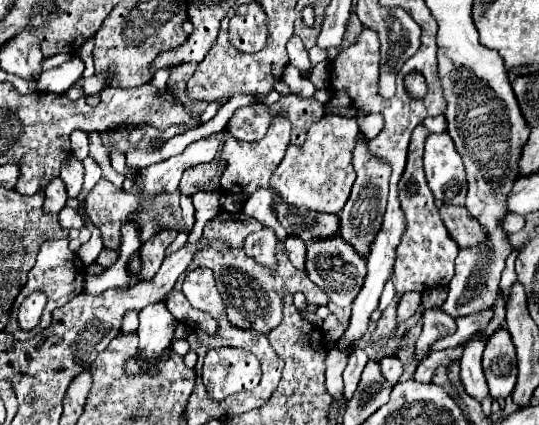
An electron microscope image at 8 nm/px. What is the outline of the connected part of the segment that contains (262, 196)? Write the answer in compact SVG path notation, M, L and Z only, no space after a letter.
M256 189L252 193L252 197L246 199L246 203L242 207L242 213L246 213L248 217L254 217L262 225L274 229L276 235L280 237L280 241L284 242L286 240L286 231L278 223L278 219L276 219L276 215L274 215L270 205L272 205L272 191L270 189Z

